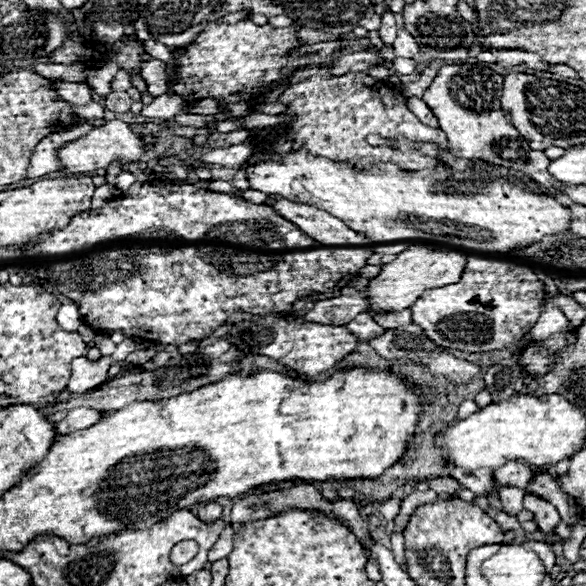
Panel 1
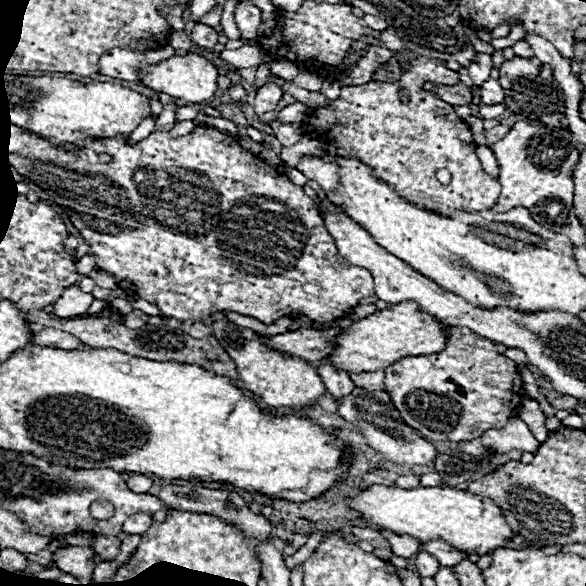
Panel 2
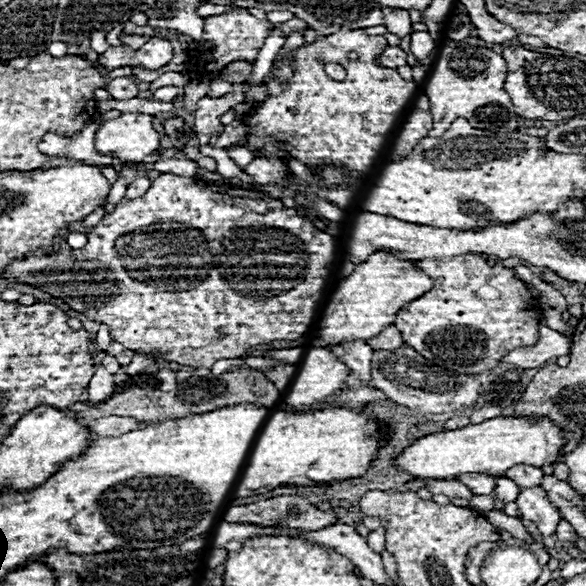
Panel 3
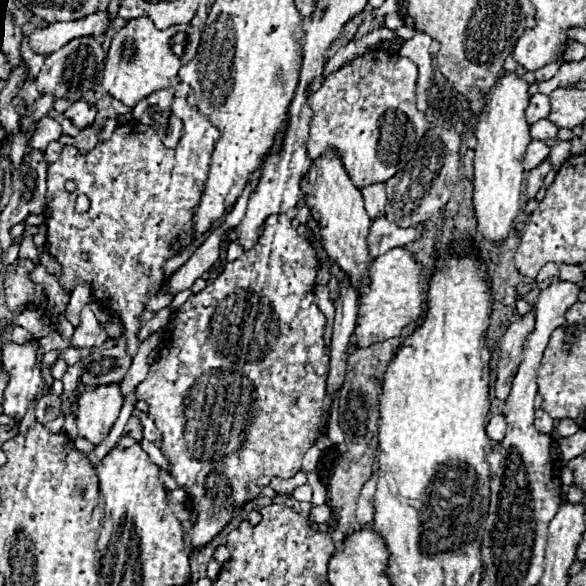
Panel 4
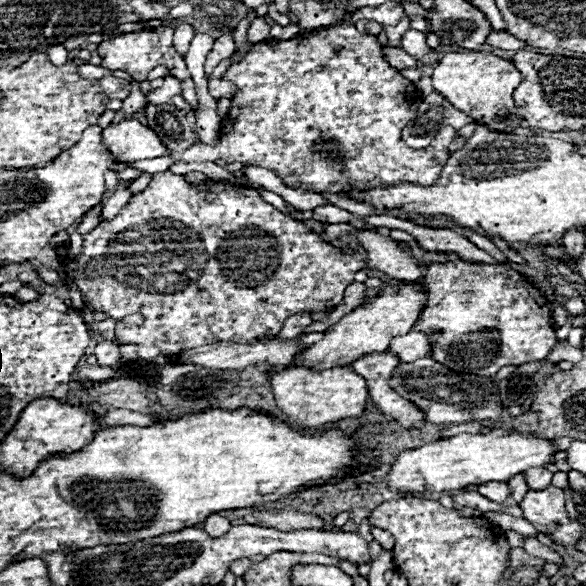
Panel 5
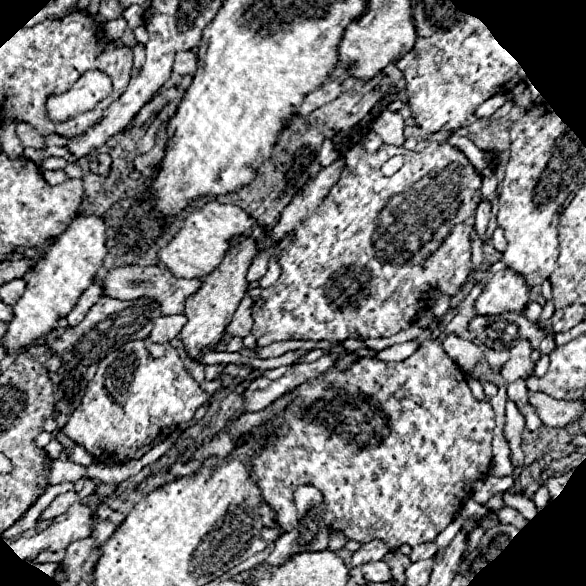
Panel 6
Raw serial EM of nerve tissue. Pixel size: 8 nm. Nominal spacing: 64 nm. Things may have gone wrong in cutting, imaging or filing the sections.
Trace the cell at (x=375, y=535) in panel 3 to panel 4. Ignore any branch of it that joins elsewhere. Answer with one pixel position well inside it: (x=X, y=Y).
(x=570, y=272)

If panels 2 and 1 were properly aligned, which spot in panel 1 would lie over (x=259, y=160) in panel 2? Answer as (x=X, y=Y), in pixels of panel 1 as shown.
(x=213, y=193)

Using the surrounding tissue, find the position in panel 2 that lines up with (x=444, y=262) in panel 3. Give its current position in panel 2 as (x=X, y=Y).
(x=457, y=333)

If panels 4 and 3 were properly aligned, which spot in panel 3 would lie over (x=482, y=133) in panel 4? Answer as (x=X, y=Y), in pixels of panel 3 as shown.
(x=489, y=428)

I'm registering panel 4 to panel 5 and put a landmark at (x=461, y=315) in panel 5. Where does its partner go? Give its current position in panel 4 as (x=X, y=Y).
(x=359, y=137)

